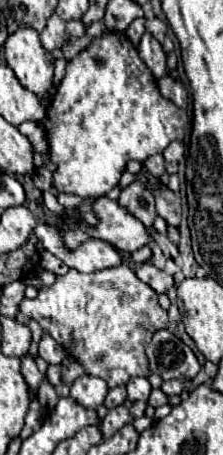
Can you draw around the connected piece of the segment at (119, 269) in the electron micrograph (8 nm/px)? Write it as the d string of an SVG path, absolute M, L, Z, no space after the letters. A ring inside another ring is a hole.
M124 263L94 273L80 273L76 269L70 269L66 275L56 277L56 283L52 287L42 287L36 299L24 299L20 303L16 321L28 323L30 319L36 319L44 329L44 333L52 335L66 349L66 353L84 367L88 375L96 375L104 379L108 387L126 385L130 377L150 375L144 349L148 347L152 335L160 329L166 329L168 325L168 315L158 305L156 291L152 291L146 283L142 283L134 275L134 271Z

